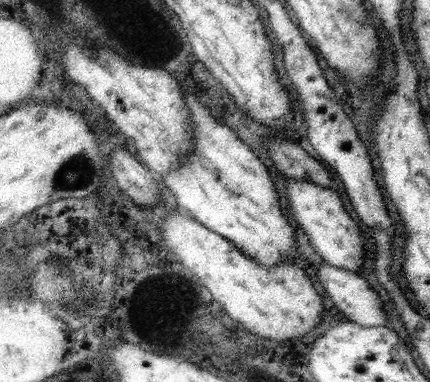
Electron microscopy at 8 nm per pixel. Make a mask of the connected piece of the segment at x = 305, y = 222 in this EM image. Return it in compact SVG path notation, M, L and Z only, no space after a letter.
M288 177L284 178L284 192L287 218L302 230L310 247L320 258L331 267L358 272L358 264L362 264L364 260L364 236L360 234L360 226L346 214L338 198L338 192L310 181L298 181Z

